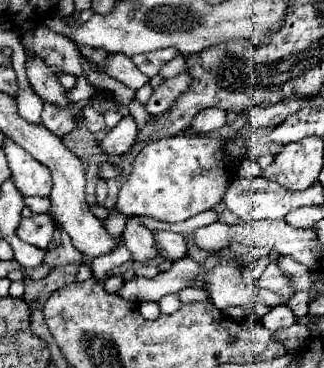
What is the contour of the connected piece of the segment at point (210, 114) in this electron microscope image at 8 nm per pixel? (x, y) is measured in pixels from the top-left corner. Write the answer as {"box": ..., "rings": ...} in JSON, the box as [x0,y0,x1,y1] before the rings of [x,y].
{"box":[187,107,227,133],"rings":[[[211,107],[211,109],[203,109],[195,115],[195,119],[191,121],[191,125],[187,127],[187,131],[191,133],[209,133],[209,131],[215,131],[215,129],[221,129],[225,123],[227,123],[227,113],[223,109],[217,109],[217,107]]]}

